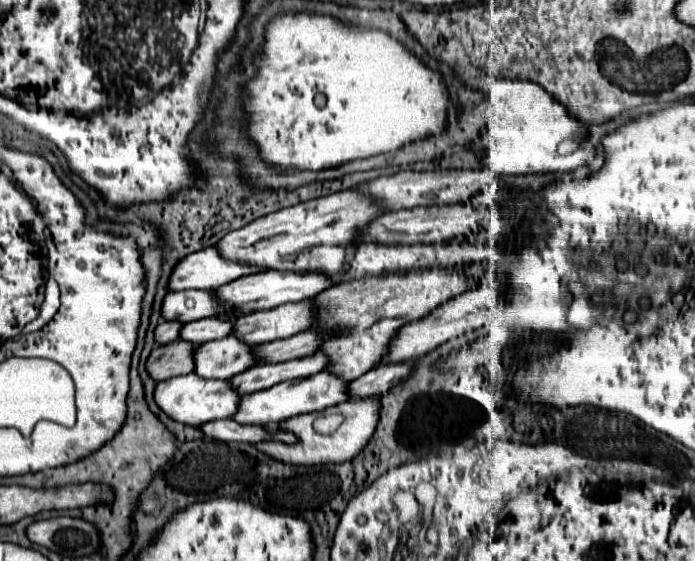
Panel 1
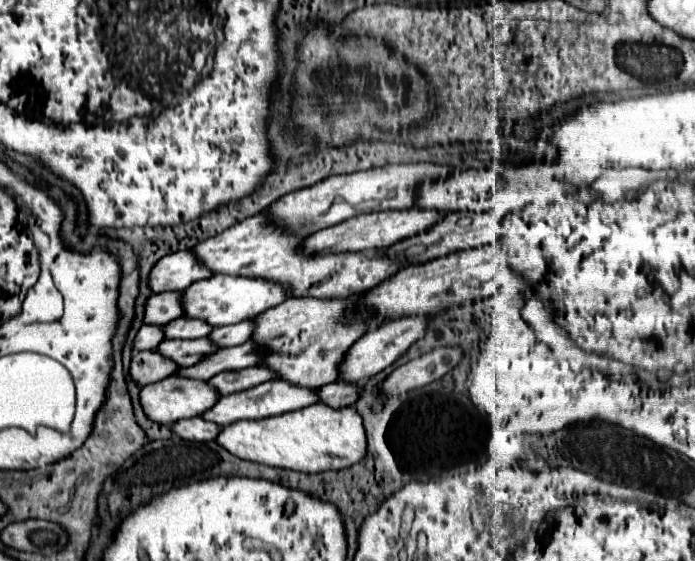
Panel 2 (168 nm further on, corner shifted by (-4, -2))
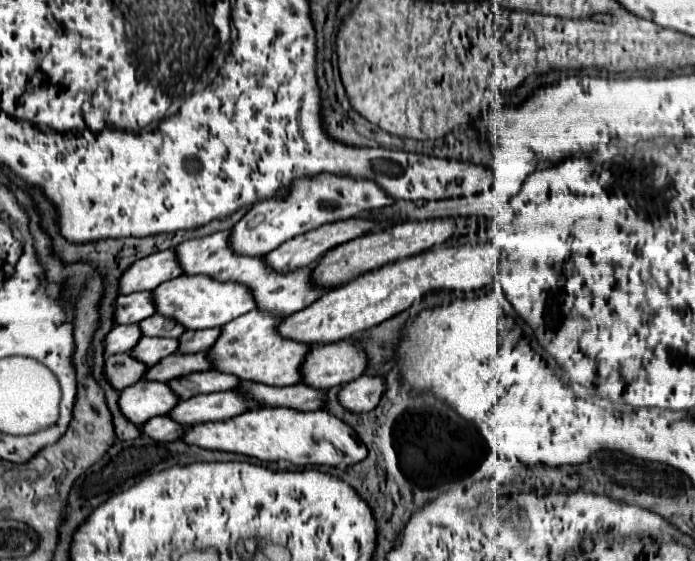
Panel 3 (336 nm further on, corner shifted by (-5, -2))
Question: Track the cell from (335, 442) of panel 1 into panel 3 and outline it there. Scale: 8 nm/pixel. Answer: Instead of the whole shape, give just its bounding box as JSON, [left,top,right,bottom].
[182,408,368,466]

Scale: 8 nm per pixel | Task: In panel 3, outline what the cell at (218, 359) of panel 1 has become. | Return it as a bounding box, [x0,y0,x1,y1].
[132,336,178,366]

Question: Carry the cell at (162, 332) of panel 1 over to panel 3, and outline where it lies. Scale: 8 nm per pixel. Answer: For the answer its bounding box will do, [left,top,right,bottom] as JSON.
[106,324,142,354]

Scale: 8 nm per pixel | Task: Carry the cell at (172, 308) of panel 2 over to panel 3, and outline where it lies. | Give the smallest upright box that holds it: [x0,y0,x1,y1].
[116,292,156,324]

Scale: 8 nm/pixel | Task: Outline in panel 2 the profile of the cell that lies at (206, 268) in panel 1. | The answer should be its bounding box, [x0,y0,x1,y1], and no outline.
[149,250,211,292]

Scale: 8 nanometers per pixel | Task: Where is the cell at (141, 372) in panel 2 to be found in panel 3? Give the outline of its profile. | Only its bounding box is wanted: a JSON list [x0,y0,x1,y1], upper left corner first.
[106,352,148,390]

